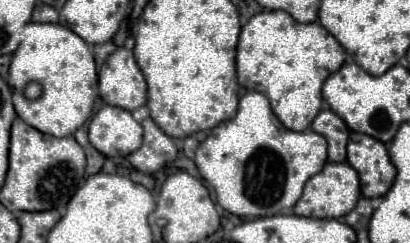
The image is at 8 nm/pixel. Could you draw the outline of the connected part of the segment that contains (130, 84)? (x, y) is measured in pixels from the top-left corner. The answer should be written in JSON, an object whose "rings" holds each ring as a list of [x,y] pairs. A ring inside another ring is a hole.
{"rings":[[[120,47],[106,59],[100,69],[98,89],[104,103],[126,111],[134,111],[146,103],[146,79],[130,49]]]}

